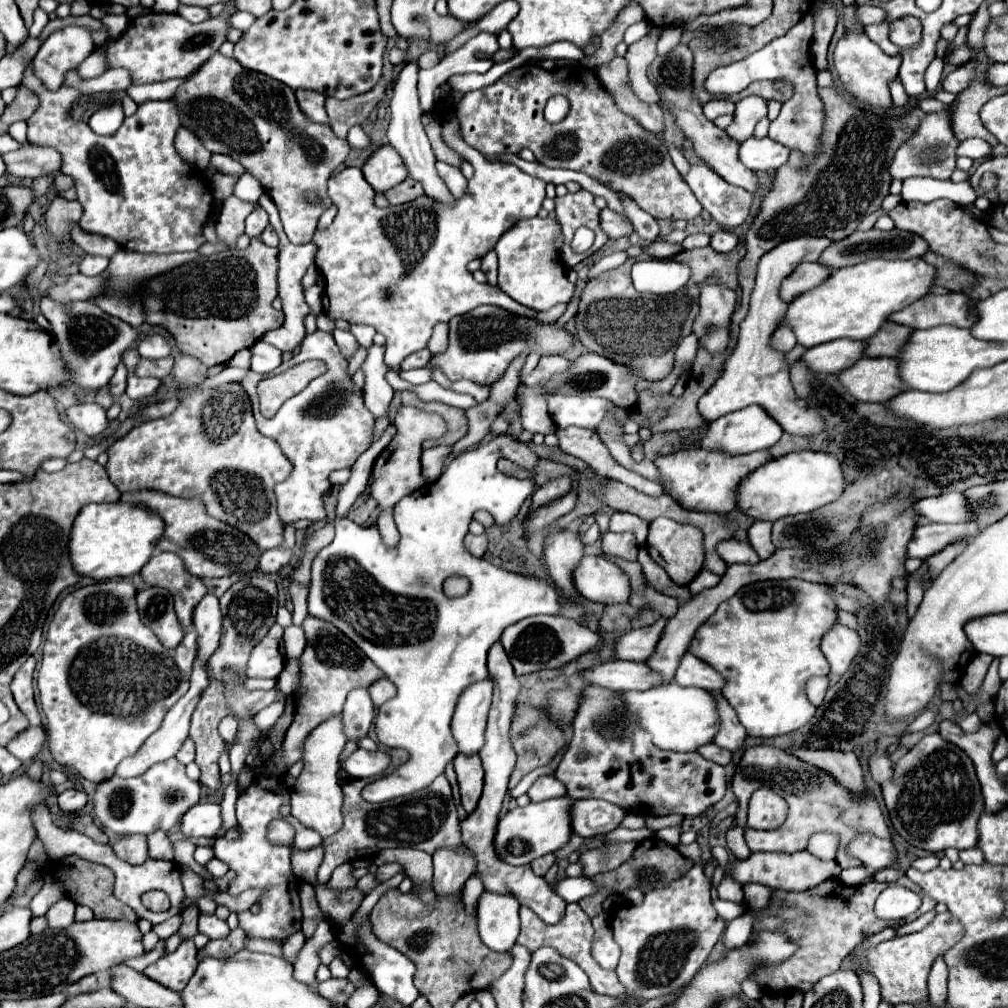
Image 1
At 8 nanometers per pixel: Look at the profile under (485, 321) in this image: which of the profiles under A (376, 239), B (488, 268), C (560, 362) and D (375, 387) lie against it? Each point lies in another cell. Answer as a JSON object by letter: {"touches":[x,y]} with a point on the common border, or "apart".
{"A":{"touches":[504,310]},"B":"apart","C":{"touches":[551,354]},"D":"apart"}

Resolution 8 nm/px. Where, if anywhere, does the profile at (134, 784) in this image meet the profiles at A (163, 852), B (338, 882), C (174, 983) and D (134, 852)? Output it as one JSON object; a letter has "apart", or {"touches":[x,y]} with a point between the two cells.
{"A":{"touches":[157,830]},"B":"apart","C":"apart","D":{"touches":[135,833]}}

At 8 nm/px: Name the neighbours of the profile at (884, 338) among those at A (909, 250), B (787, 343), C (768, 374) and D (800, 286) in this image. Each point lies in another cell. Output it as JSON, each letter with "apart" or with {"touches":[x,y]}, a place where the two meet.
{"A":"apart","B":"apart","C":"apart","D":"apart"}

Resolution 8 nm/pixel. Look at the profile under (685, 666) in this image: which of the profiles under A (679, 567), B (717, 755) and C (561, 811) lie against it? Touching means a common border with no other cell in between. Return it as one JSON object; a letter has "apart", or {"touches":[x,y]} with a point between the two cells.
{"A":"apart","B":"apart","C":"apart"}

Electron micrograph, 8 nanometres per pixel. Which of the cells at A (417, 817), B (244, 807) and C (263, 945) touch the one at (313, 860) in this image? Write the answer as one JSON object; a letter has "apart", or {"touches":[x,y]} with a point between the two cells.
{"A":{"touches":[320,864]},"B":{"touches":[291,867]},"C":"apart"}

